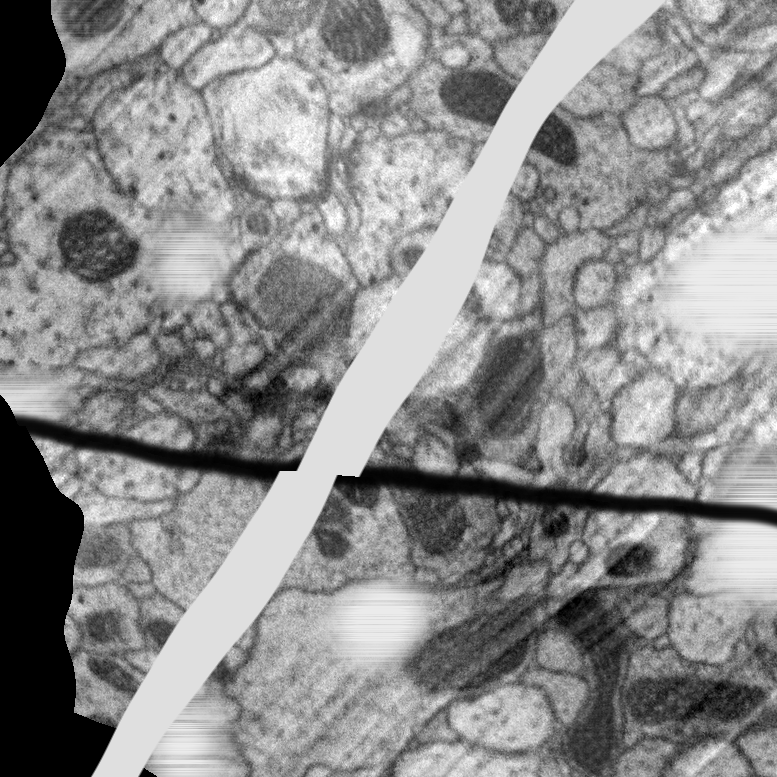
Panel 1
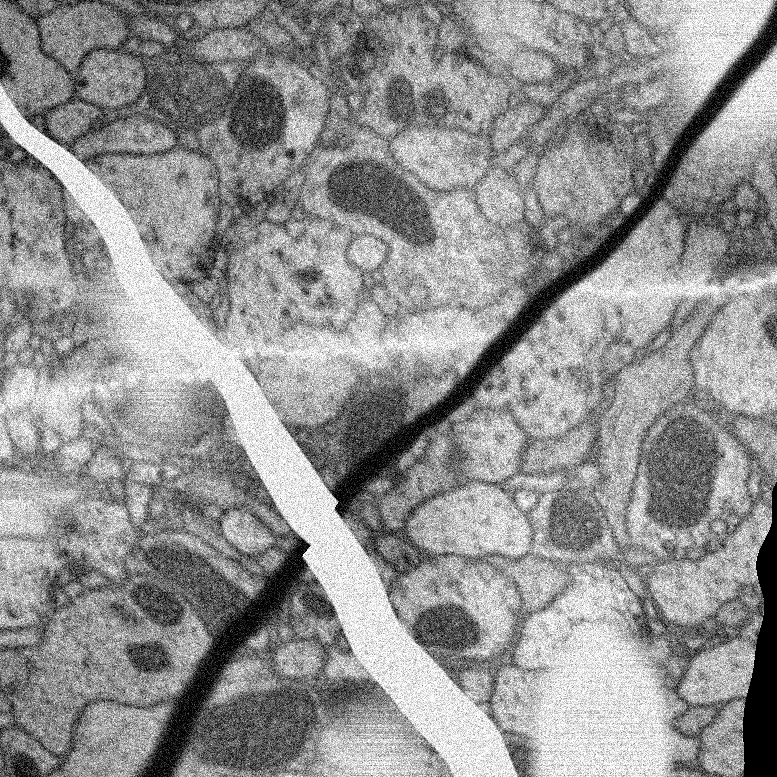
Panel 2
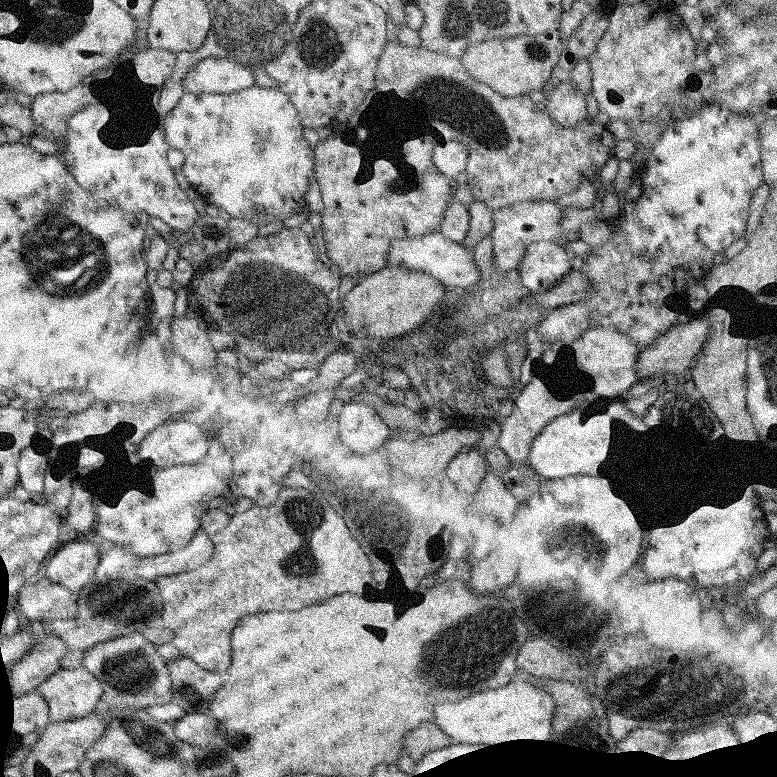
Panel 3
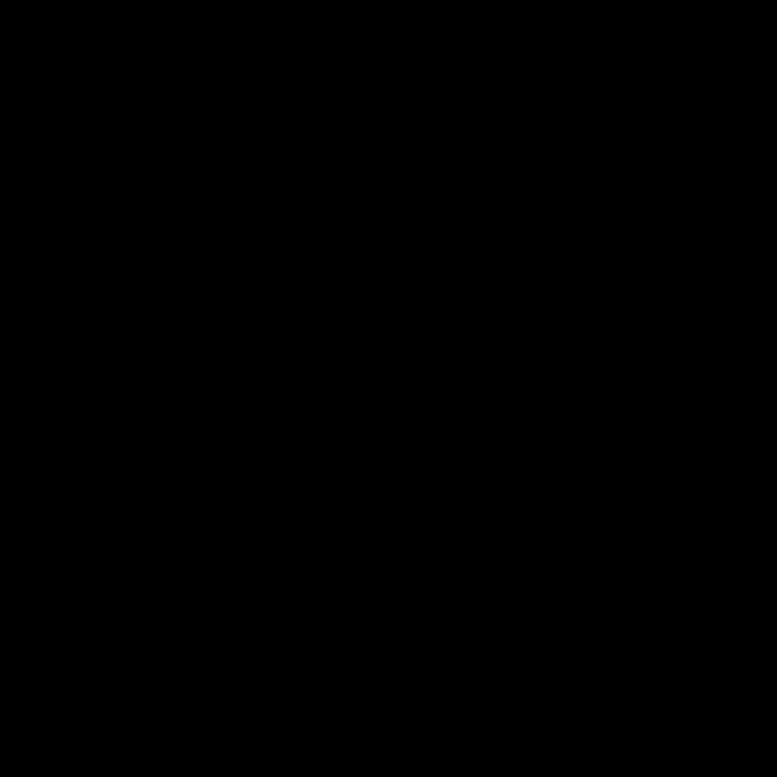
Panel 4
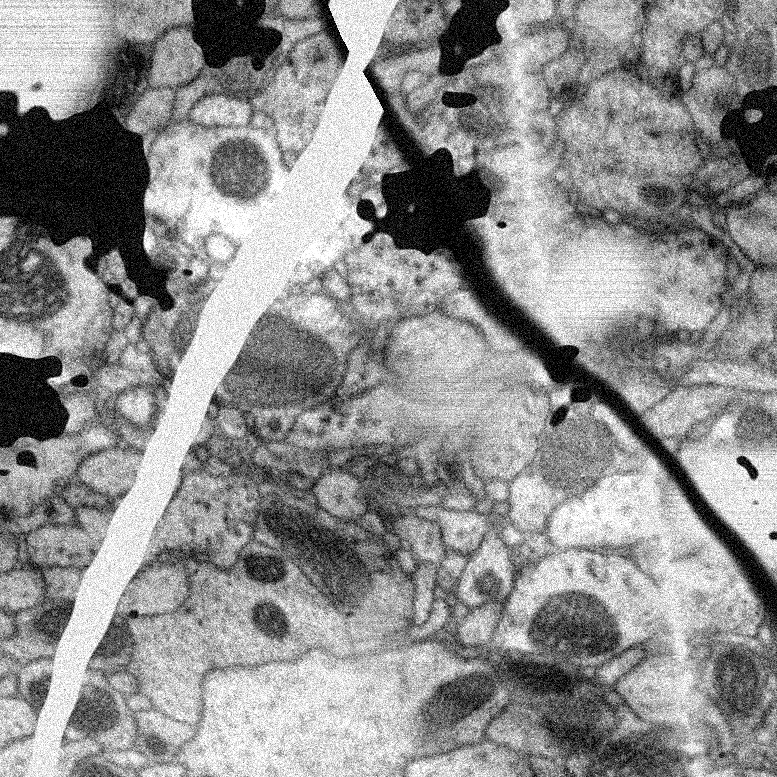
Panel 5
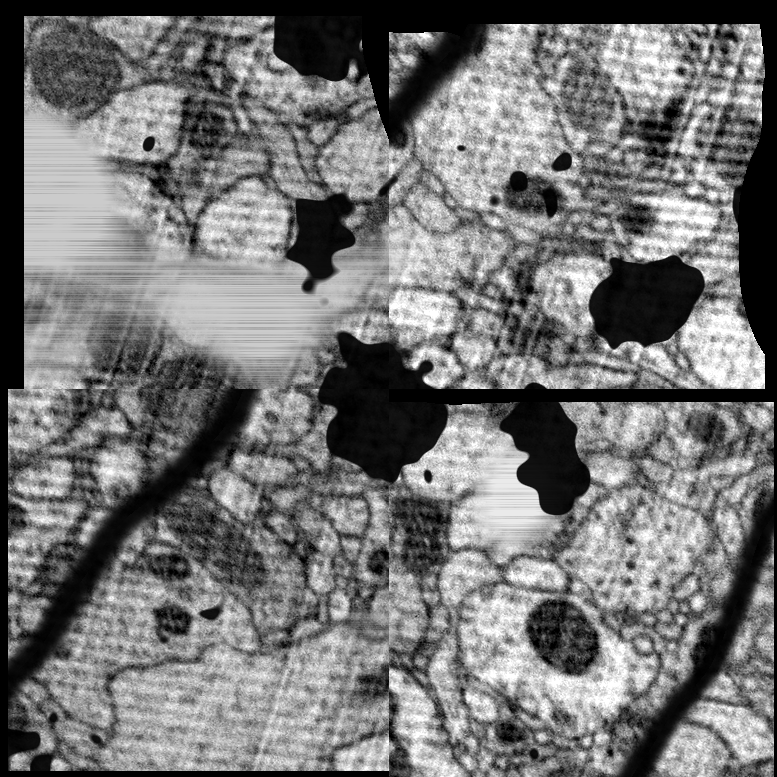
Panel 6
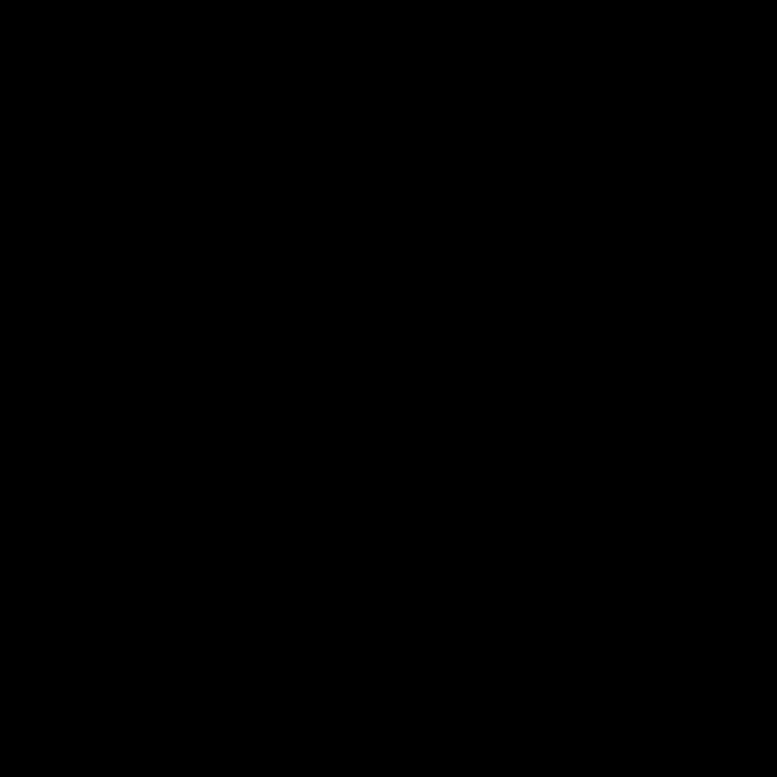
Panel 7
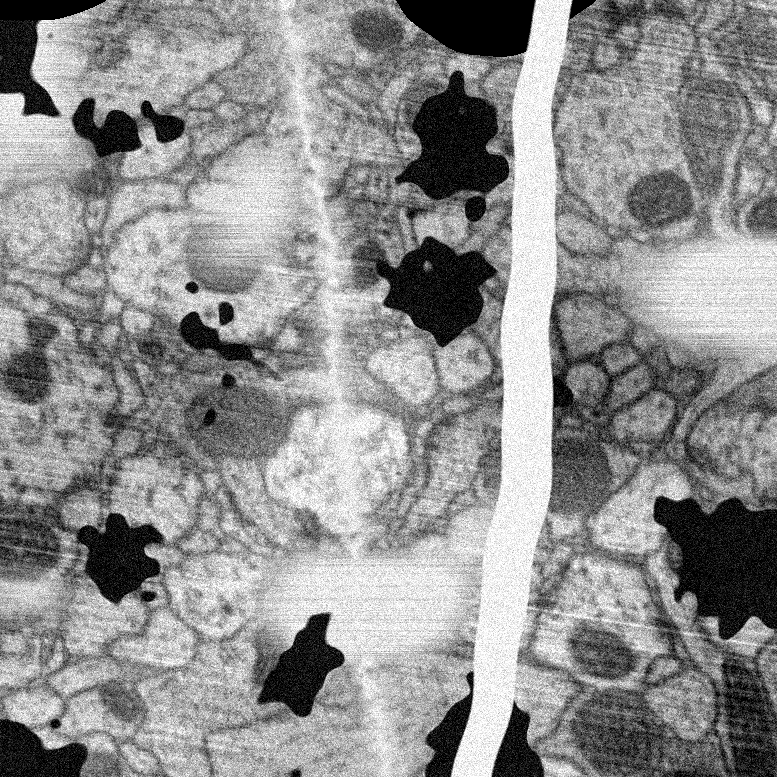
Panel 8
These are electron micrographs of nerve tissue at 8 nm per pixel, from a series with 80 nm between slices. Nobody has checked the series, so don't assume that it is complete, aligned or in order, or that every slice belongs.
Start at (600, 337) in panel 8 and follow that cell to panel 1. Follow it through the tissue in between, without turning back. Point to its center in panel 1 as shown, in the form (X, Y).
(562, 261)

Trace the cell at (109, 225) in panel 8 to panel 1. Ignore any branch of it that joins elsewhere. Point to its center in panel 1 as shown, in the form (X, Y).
(177, 50)

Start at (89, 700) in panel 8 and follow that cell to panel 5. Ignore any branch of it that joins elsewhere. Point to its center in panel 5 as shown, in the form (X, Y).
(32, 643)

